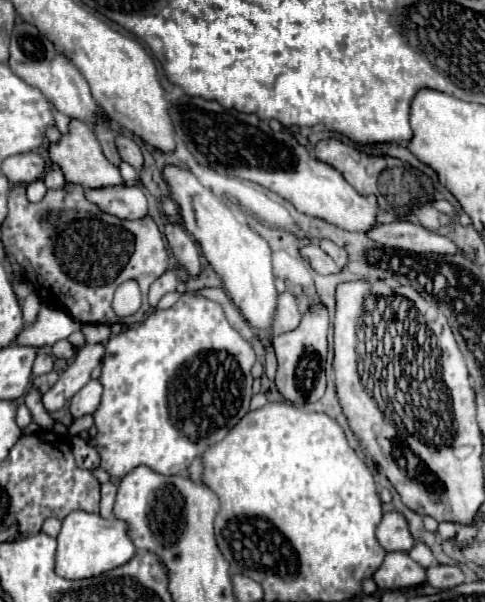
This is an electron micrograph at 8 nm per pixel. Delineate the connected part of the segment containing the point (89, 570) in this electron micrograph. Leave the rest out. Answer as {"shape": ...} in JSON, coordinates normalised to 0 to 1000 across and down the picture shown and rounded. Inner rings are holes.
{"shape":[[[151,849],[130,862],[126,885],[118,892],[118,955],[134,962],[179,962],[221,952],[237,942],[266,935],[278,925],[278,905],[266,892],[262,869],[233,859],[212,862],[200,852],[179,849]]]}

